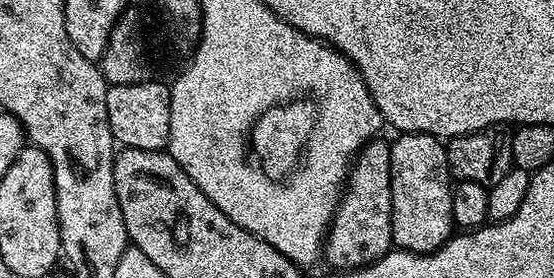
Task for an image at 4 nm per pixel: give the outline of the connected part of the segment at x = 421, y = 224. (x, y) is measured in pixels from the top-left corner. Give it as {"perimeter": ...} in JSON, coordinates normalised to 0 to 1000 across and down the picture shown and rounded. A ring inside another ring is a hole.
{"perimeter":[[[727,482],[704,511],[708,874],[745,914],[791,899],[821,838],[816,791],[816,629],[803,522],[778,482]]]}

